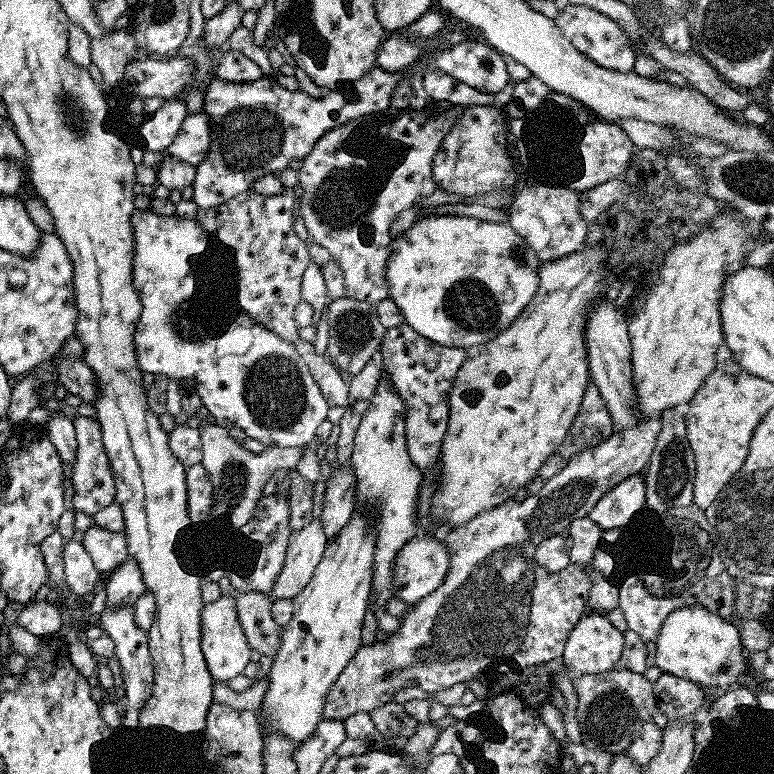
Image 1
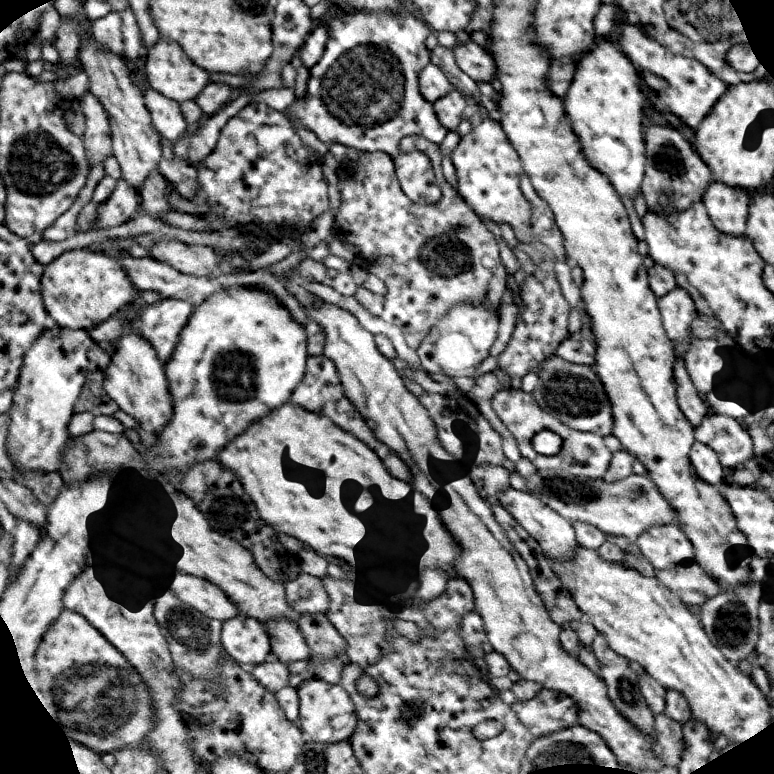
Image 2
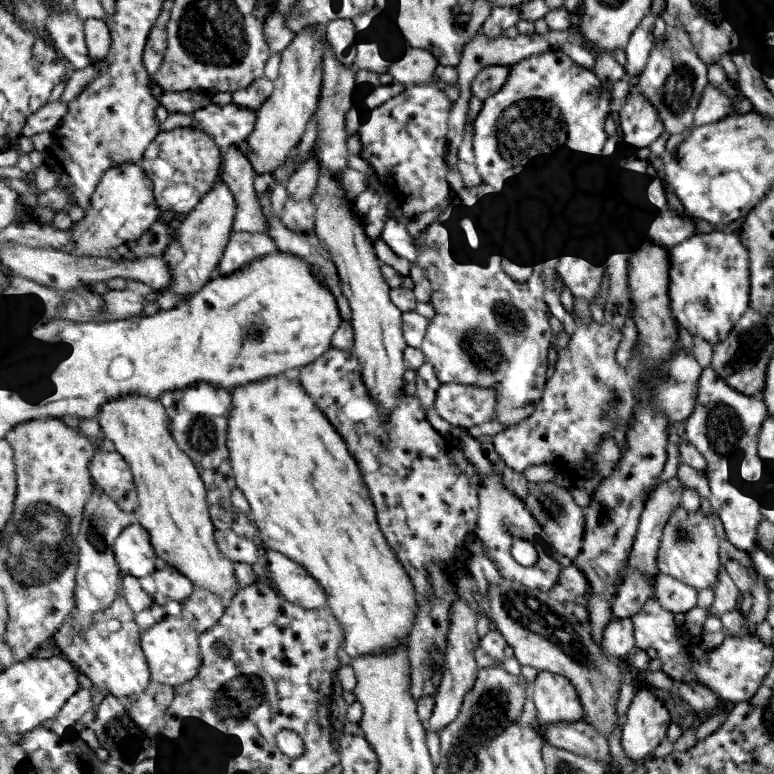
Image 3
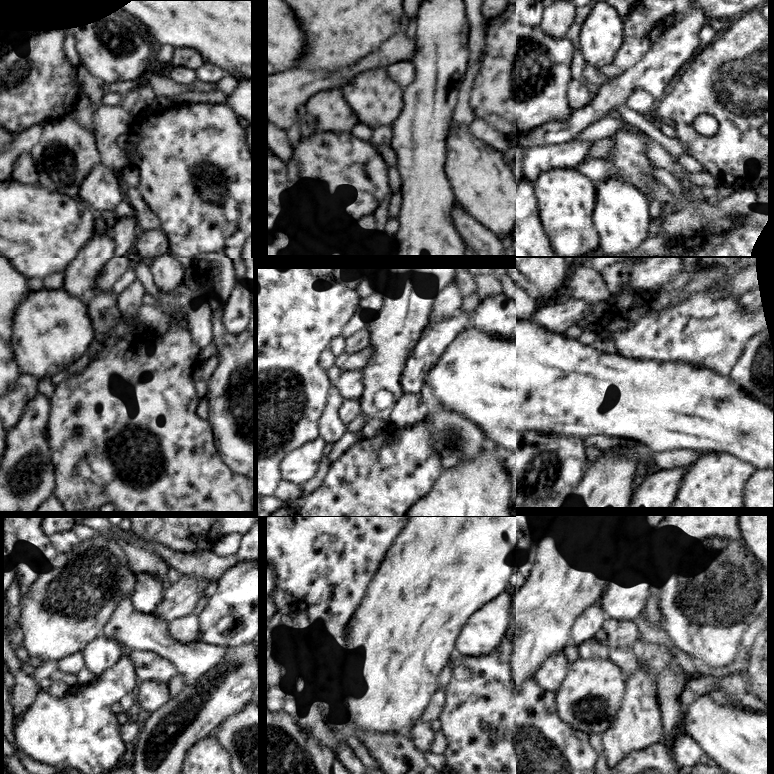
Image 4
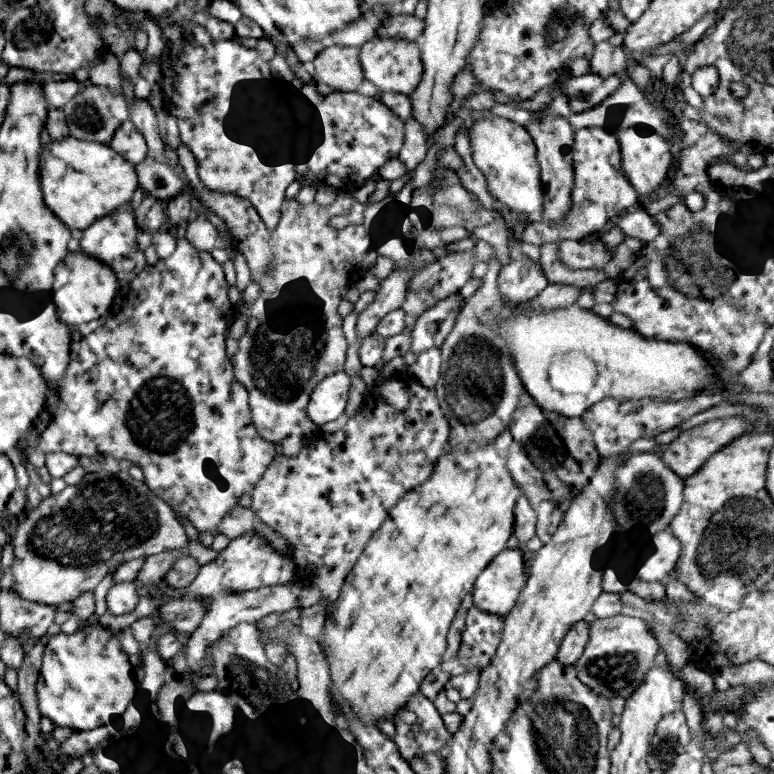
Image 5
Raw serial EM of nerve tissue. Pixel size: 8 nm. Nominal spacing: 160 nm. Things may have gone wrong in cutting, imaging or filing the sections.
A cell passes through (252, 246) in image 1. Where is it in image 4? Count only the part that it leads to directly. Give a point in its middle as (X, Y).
(271, 394)

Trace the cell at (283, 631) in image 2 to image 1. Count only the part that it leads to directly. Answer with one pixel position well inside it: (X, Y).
(583, 535)

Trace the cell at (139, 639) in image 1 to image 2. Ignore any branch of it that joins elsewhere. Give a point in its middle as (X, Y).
(757, 515)

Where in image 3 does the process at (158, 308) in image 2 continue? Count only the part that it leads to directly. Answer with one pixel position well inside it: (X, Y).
(244, 247)

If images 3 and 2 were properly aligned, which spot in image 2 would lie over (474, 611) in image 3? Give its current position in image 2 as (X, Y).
(562, 524)

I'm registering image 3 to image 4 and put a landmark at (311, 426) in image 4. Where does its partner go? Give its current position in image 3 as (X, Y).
(442, 366)

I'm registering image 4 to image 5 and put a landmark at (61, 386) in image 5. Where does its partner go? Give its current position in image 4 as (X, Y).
(38, 437)

